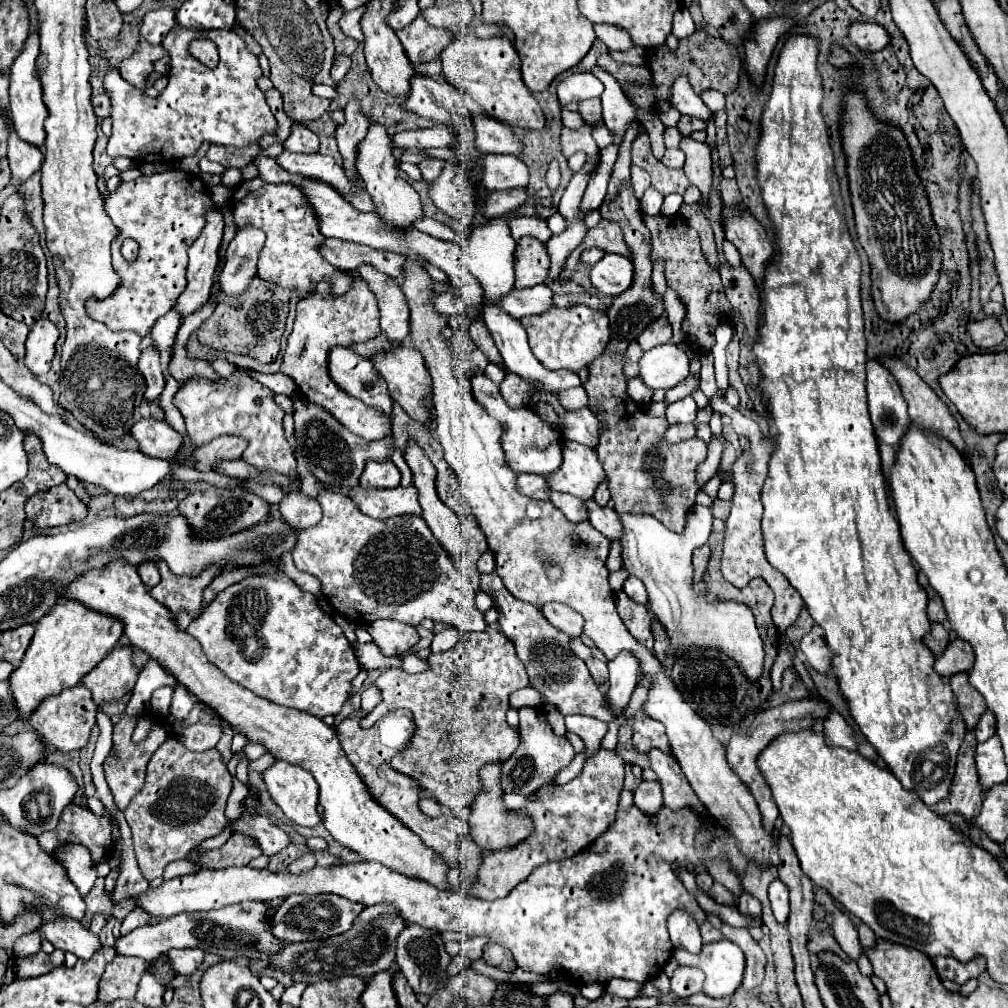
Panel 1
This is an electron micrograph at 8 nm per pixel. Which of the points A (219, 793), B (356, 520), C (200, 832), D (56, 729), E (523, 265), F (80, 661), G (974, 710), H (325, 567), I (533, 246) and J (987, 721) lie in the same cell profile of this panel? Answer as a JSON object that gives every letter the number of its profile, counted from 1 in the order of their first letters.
{"A":1,"B":2,"C":1,"D":3,"E":4,"F":5,"G":6,"H":2,"I":4,"J":7}

